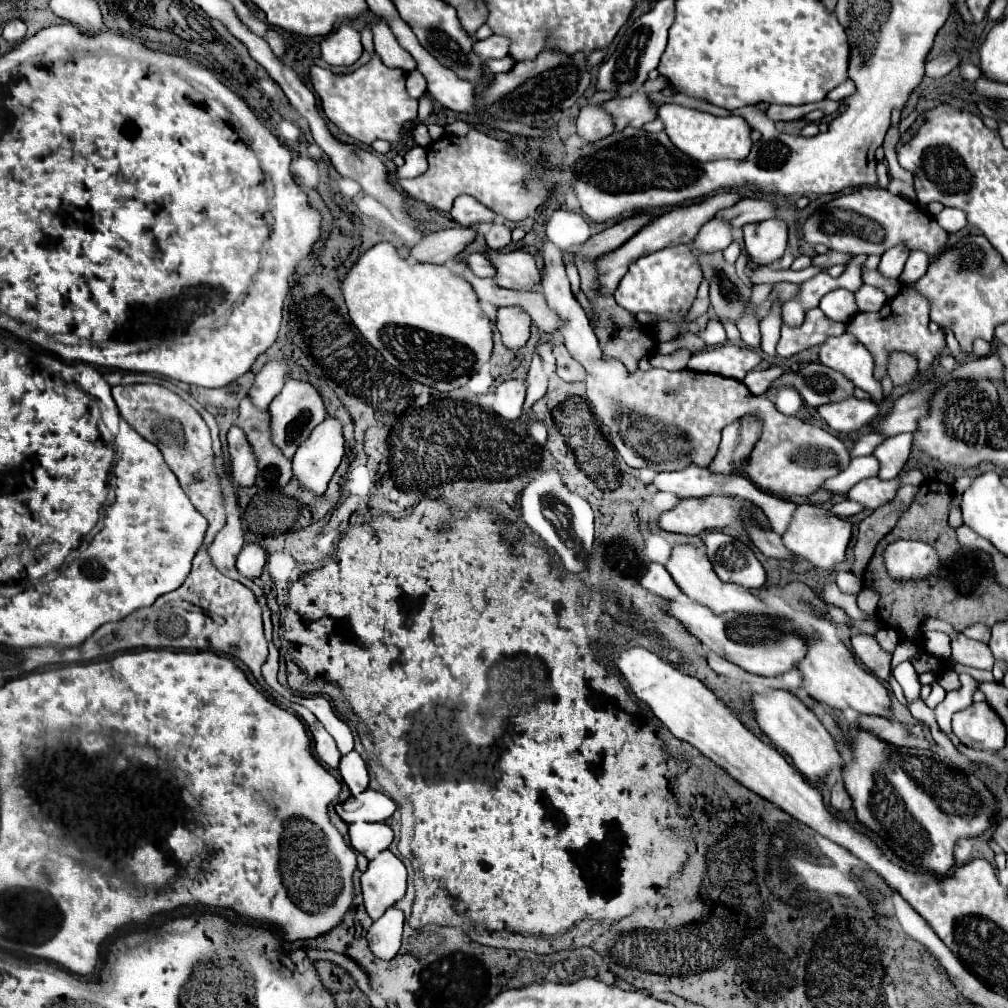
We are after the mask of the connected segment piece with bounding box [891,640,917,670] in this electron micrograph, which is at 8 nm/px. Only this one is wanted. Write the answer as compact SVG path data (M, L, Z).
M901 640L899 644L897 644L892 655L891 670L907 658L911 658L917 653L917 647L908 643L910 642L907 640Z

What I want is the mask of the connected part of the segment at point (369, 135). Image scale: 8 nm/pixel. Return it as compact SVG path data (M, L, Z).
M366 25L362 29L362 43L366 43L366 51L370 53L370 61L360 65L352 73L334 73L332 69L324 69L312 65L310 81L322 101L324 115L336 123L348 137L358 143L370 145L376 139L386 139L396 143L404 137L406 127L416 121L418 117L418 99L412 99L406 91L406 77L408 71L404 69L390 69L382 63L382 59L374 51L372 43L372 29Z

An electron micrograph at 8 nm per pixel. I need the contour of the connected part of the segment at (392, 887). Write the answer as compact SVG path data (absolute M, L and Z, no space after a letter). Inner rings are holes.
M382 851L376 859L370 861L368 869L360 877L364 907L372 919L384 915L406 893L406 867L404 863L390 853Z

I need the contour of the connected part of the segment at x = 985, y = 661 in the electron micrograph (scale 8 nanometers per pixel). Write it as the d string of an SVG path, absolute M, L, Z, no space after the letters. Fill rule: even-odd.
M956 633L956 637L952 639L952 659L974 669L990 671L994 665L994 655L988 645L968 639L964 633Z

